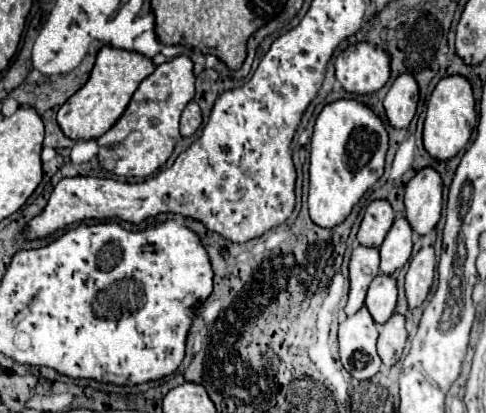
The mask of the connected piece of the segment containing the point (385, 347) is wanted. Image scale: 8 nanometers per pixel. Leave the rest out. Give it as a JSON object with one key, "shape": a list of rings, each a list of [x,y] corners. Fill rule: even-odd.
{"shape":[[[393,313],[391,319],[379,327],[379,339],[377,339],[377,353],[385,367],[391,367],[399,361],[405,341],[407,341],[405,319],[399,313]]]}

